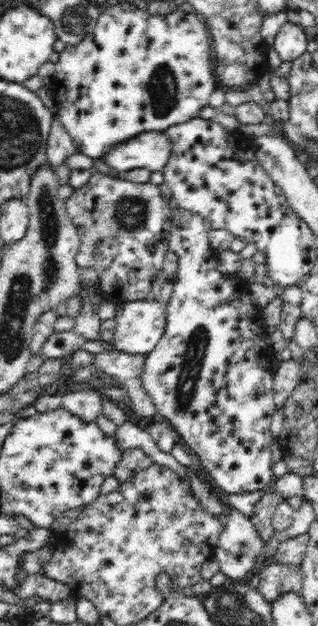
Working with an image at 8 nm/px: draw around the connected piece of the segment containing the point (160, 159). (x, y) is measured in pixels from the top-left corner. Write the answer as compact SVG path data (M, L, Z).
M164 131L144 132L130 142L116 146L102 158L110 168L120 173L134 168L160 172L172 154L172 141Z

